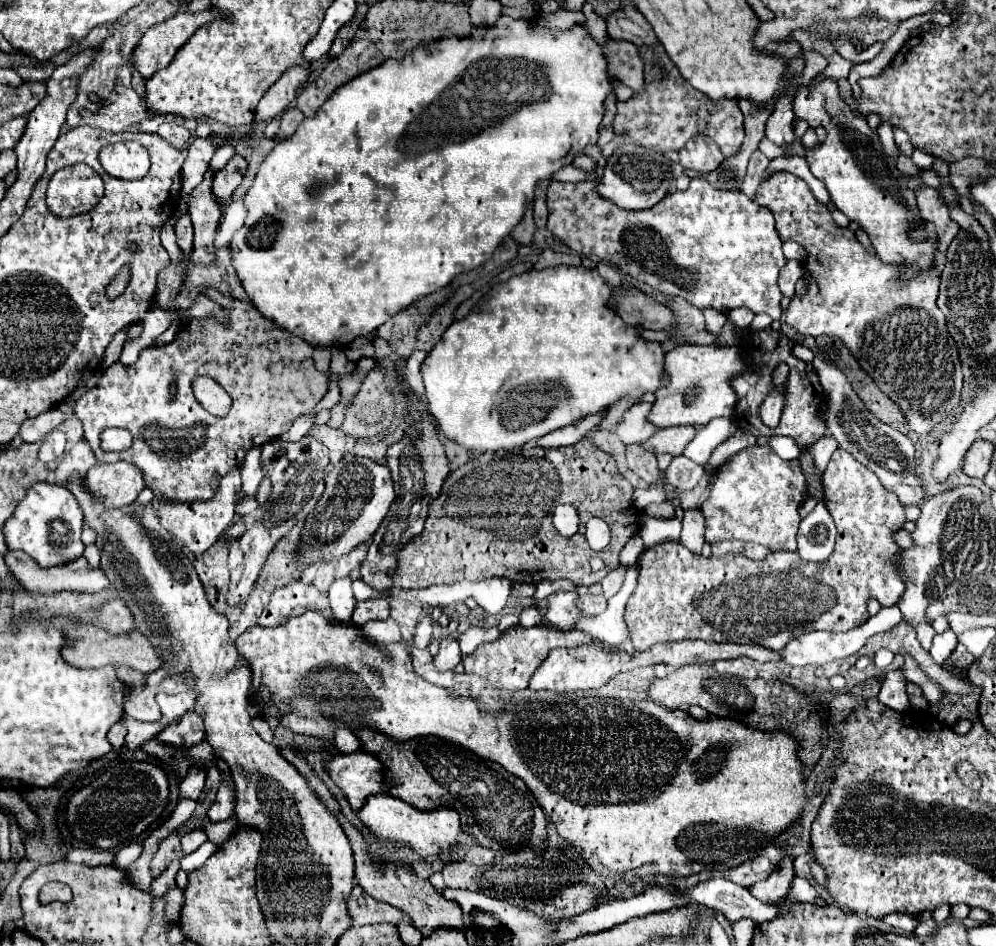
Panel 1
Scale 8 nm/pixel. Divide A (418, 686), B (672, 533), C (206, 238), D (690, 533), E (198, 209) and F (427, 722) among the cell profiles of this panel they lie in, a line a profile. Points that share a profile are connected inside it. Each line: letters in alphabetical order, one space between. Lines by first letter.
A F
B
C E
D

